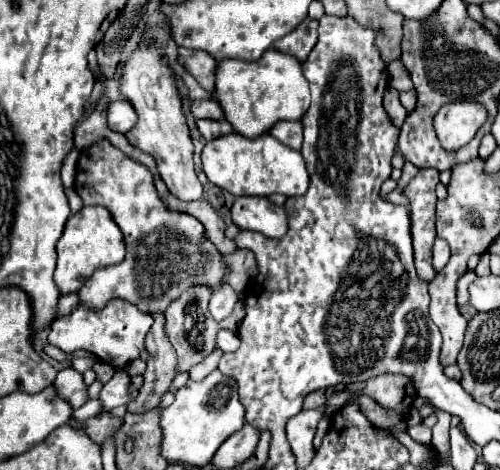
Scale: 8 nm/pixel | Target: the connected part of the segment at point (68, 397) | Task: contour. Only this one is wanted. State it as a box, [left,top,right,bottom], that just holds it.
[52,367,88,409]

